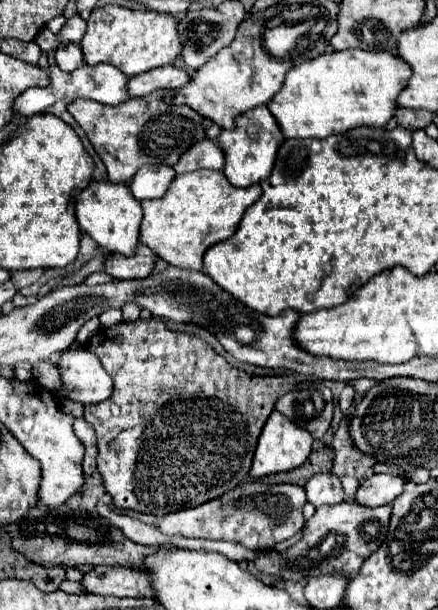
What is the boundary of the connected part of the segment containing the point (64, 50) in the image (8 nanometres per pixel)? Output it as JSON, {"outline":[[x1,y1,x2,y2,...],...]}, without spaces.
{"outline":[[77,44,59,46,59,50,55,50,55,60,57,60,57,66,59,66,63,72,77,70,79,66,85,64,83,52,81,52,81,48,79,48]]}

